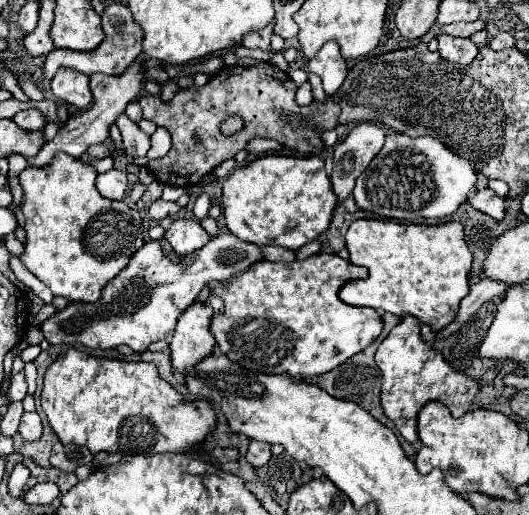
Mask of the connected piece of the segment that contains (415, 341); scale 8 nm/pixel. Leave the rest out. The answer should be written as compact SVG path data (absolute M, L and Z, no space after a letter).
M405 316L389 332L389 336L379 344L375 360L383 376L383 384L381 384L383 412L389 420L395 422L399 434L409 444L415 444L419 439L416 430L417 416L427 402L431 400L443 402L451 410L451 416L459 418L469 410L473 398L479 392L475 380L467 378L461 372L455 372L447 362L443 362L443 356L439 356L439 352L435 352L433 346L421 340L419 320L415 320L415 316Z

